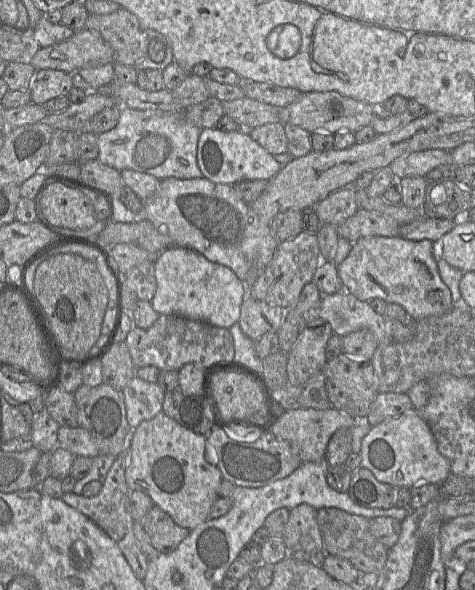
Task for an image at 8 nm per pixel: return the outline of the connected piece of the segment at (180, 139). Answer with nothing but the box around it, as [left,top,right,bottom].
[98,106,202,181]

